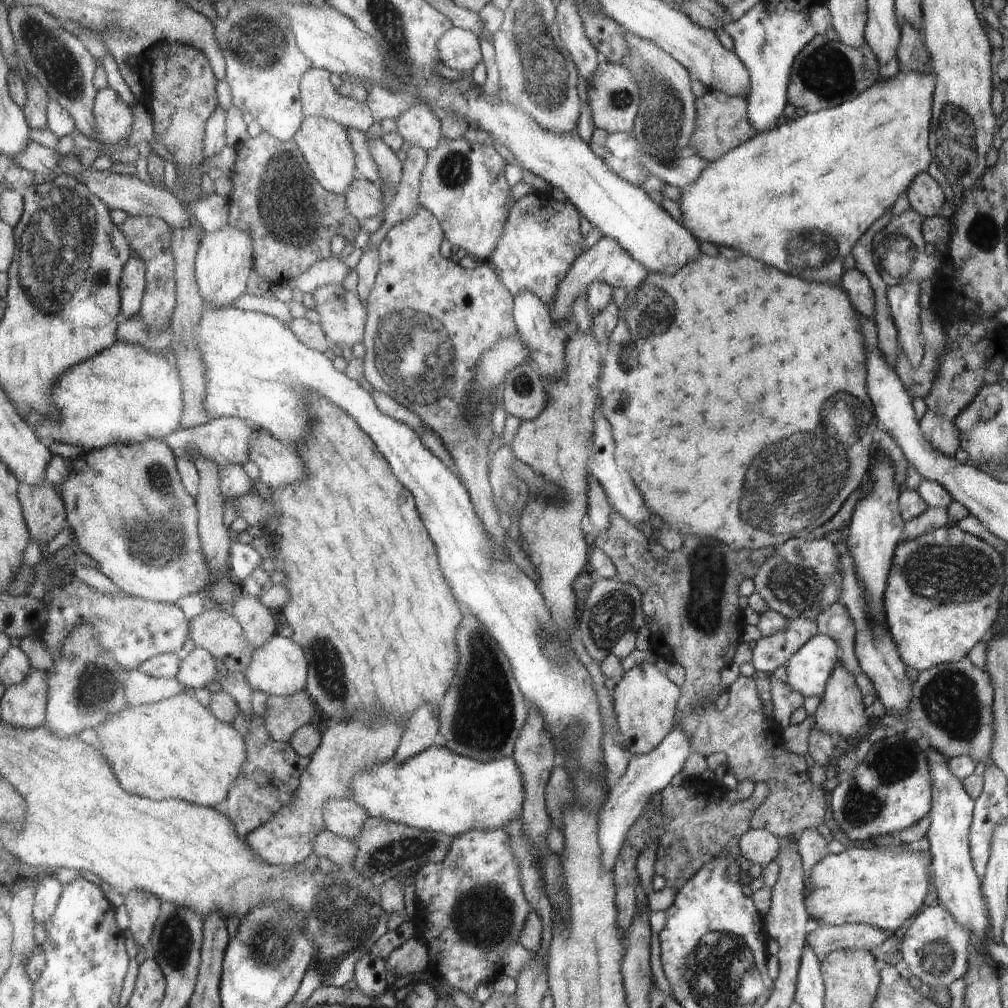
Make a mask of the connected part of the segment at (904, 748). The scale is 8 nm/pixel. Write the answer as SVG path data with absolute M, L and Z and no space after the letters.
M907 732L882 738L872 745L855 770L856 776L842 780L830 793L830 812L835 824L850 840L867 841L906 830L930 814L934 781L927 754Z

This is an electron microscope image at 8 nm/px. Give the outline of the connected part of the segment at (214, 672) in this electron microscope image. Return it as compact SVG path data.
M197 647L192 653L184 656L183 667L178 678L188 690L206 688L218 678L217 658L204 647Z

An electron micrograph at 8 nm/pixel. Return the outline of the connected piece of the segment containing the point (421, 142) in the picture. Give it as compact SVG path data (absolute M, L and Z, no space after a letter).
M418 102L400 115L398 133L403 142L408 142L410 146L423 148L425 151L434 150L443 137L442 121L436 118L427 104Z

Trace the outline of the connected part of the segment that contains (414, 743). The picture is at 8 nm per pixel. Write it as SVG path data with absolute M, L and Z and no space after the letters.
M422 706L408 720L408 736L404 736L404 740L400 743L392 759L396 760L396 764L402 764L404 760L408 760L426 748L430 748L436 734L438 734L436 718L430 714L428 706Z

